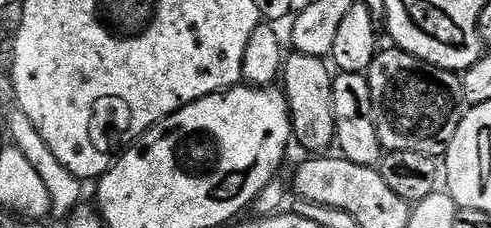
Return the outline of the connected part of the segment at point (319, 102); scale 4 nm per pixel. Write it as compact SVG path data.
M298 53L288 54L284 58L281 87L287 96L287 106L291 109L294 138L307 153L322 152L319 151L322 147L329 146L337 138L332 82L333 71L327 59L307 57Z

